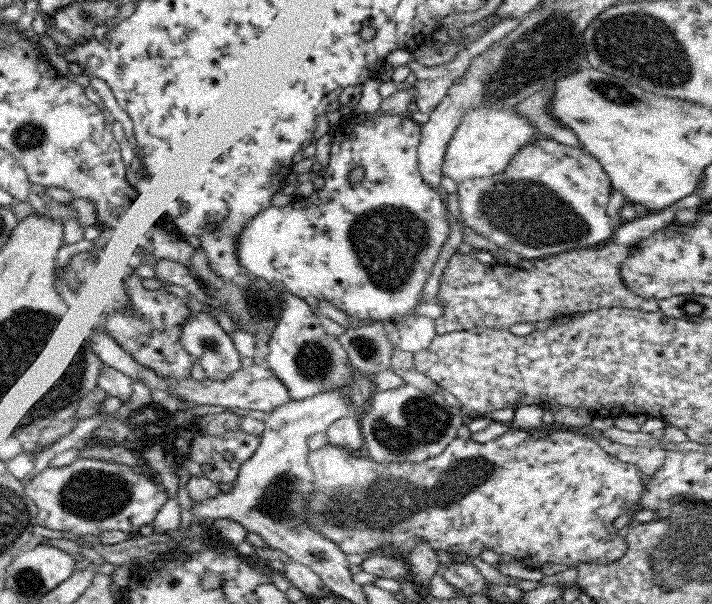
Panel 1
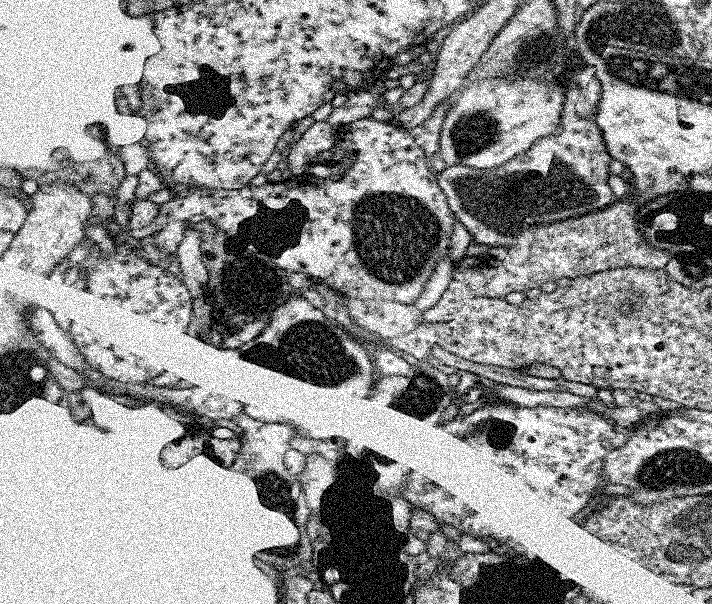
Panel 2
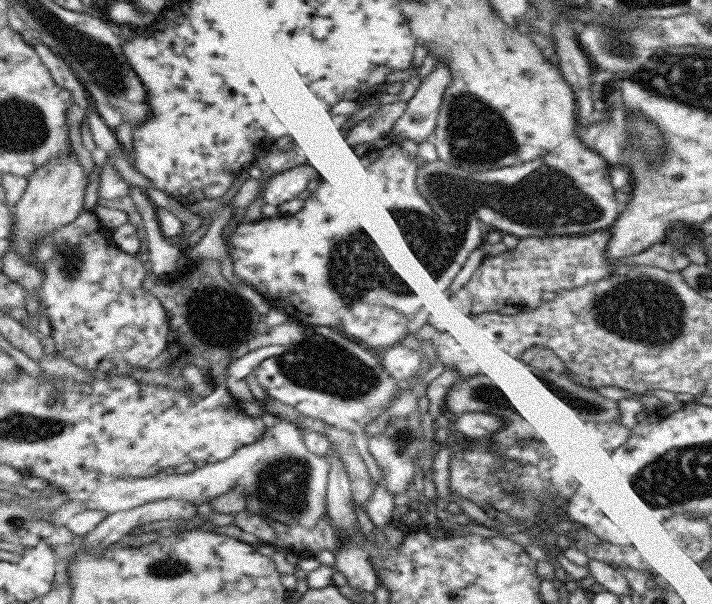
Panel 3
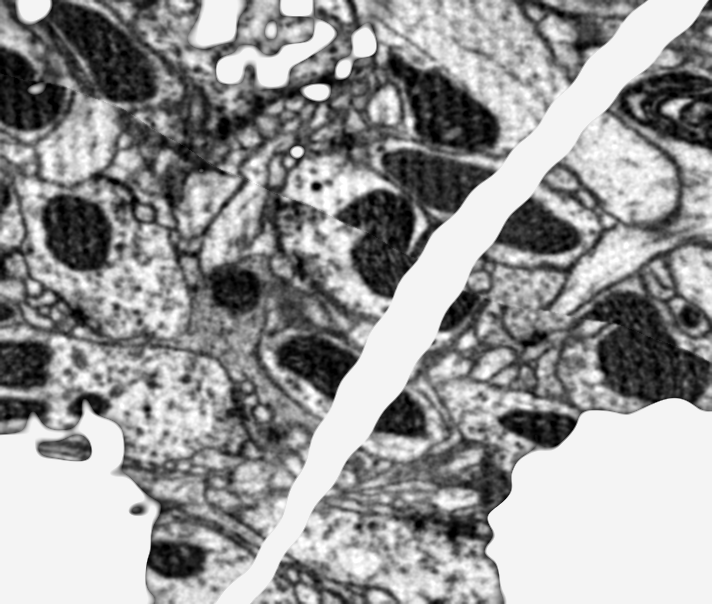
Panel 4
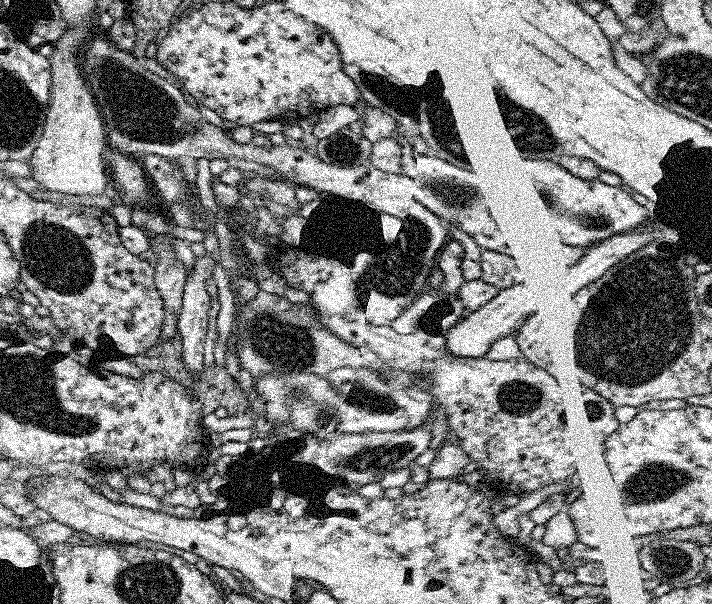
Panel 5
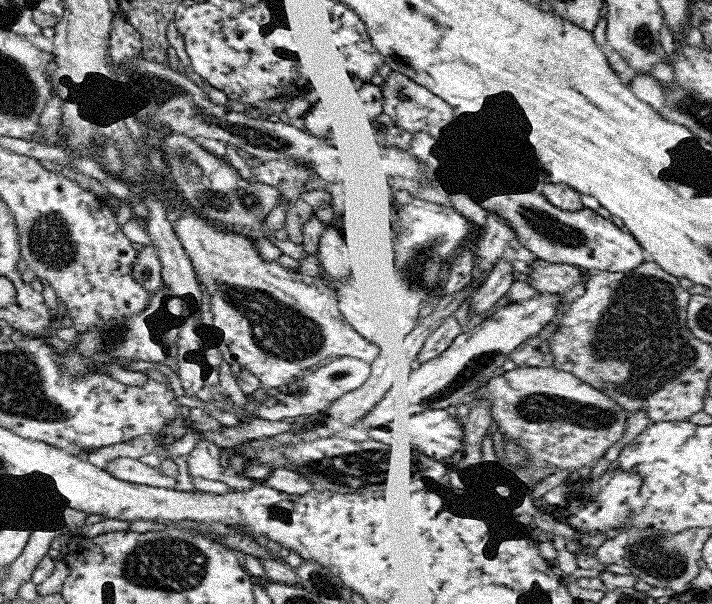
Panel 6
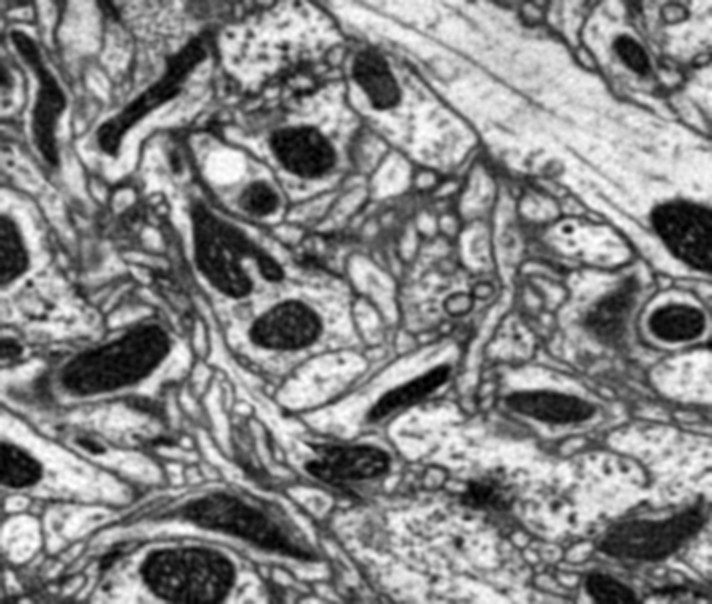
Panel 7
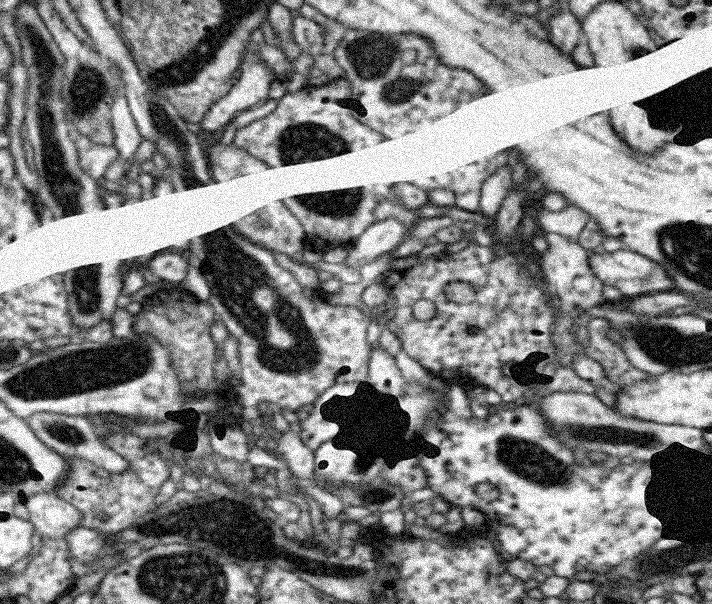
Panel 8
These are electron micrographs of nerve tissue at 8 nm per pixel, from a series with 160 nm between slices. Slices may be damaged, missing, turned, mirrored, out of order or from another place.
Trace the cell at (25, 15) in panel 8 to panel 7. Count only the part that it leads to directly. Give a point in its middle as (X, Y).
(46, 121)

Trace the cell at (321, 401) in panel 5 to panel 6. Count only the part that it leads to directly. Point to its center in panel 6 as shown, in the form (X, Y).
(437, 436)

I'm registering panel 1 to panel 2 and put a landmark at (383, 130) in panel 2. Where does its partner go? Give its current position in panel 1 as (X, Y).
(387, 141)

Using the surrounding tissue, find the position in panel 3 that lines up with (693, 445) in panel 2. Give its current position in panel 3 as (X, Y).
(711, 444)

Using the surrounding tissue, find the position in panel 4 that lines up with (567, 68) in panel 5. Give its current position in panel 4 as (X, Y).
(518, 68)

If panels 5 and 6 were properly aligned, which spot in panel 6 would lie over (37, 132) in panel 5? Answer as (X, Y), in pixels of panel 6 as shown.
(49, 115)

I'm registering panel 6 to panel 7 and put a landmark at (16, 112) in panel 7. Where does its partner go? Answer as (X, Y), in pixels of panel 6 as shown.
(18, 123)

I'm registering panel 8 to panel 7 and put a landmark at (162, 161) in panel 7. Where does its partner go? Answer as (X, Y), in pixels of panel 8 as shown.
(166, 151)

